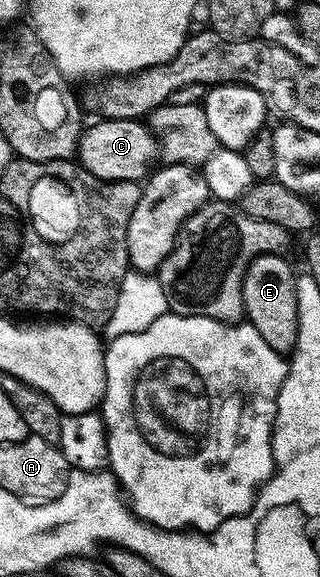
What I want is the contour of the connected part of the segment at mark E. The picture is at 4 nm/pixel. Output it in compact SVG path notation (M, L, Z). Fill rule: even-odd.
M259 254L245 269L241 283L241 303L248 323L253 325L271 350L292 353L297 345L297 276L281 254Z

